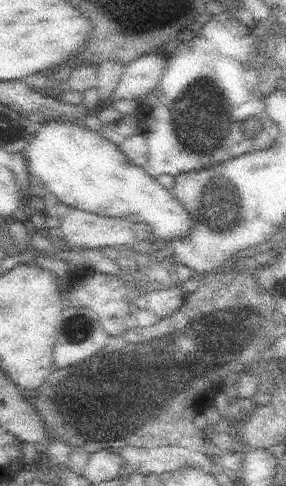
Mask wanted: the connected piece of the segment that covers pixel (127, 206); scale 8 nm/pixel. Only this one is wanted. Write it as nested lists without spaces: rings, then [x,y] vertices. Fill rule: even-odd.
[[[60,120],[38,126],[22,154],[26,158],[28,174],[36,176],[42,188],[48,188],[70,210],[76,208],[104,218],[148,224],[156,234],[158,244],[182,240],[196,226],[190,212],[186,212],[172,192],[164,190],[144,168],[132,164],[118,146],[98,132],[88,132],[80,122],[70,124]]]

